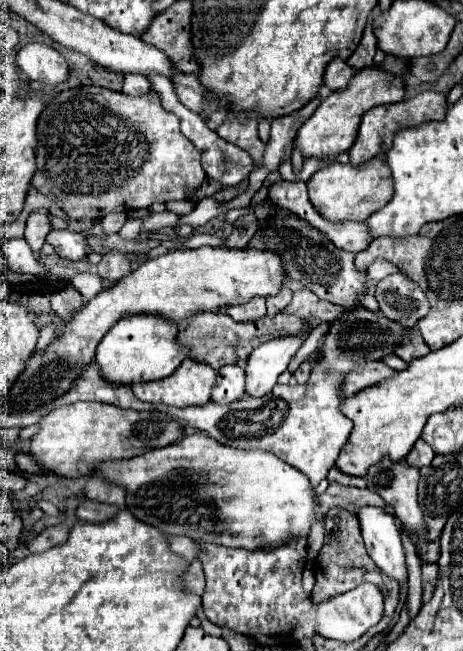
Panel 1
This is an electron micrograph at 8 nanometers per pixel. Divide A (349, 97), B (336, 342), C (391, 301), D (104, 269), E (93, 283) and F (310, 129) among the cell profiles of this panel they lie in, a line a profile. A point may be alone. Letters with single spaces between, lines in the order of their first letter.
A F
B
C
D
E

